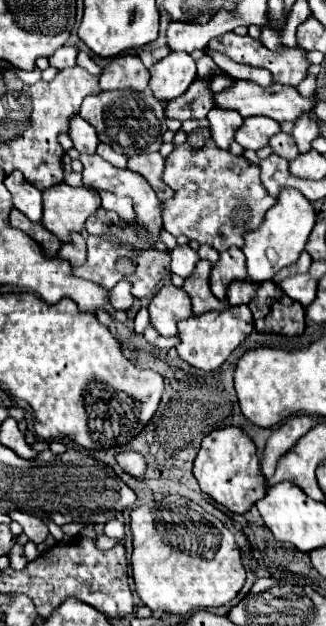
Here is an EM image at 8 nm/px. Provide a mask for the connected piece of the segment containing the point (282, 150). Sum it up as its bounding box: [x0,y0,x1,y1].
[270,133,298,161]

